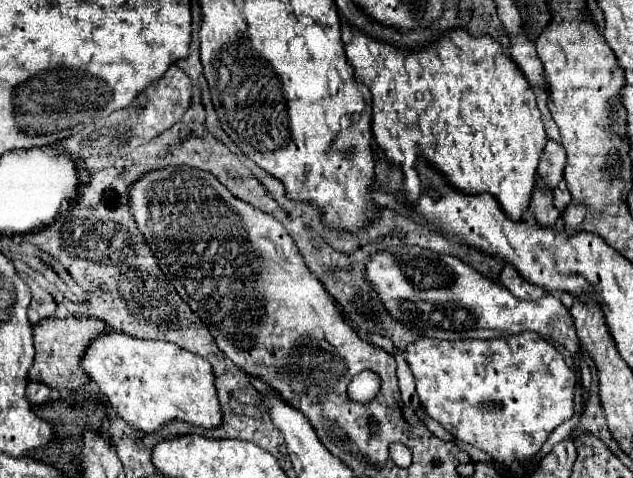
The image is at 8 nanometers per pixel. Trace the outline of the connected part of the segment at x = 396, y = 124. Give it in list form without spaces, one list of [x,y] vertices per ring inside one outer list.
[[[453,29],[427,49],[407,53],[371,39],[361,31],[353,31],[353,39],[345,51],[349,65],[355,69],[355,79],[367,85],[373,95],[371,125],[375,143],[391,163],[399,163],[403,171],[403,191],[411,205],[415,205],[423,193],[419,171],[415,167],[415,163],[423,159],[431,169],[441,173],[453,189],[467,195],[491,193],[513,221],[523,219],[535,187],[535,173],[543,145],[547,143],[547,133],[533,89],[497,41],[489,35],[471,37],[465,29]]]

